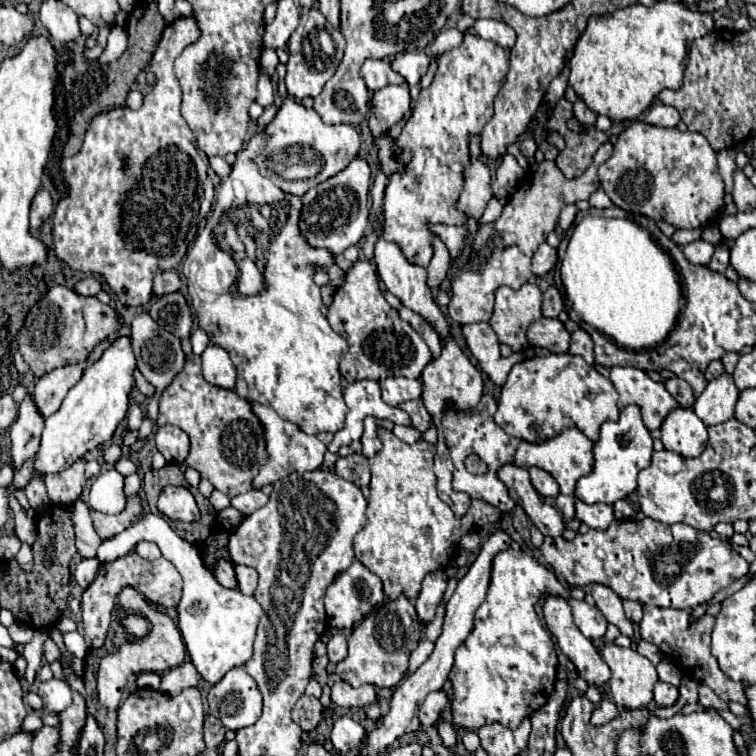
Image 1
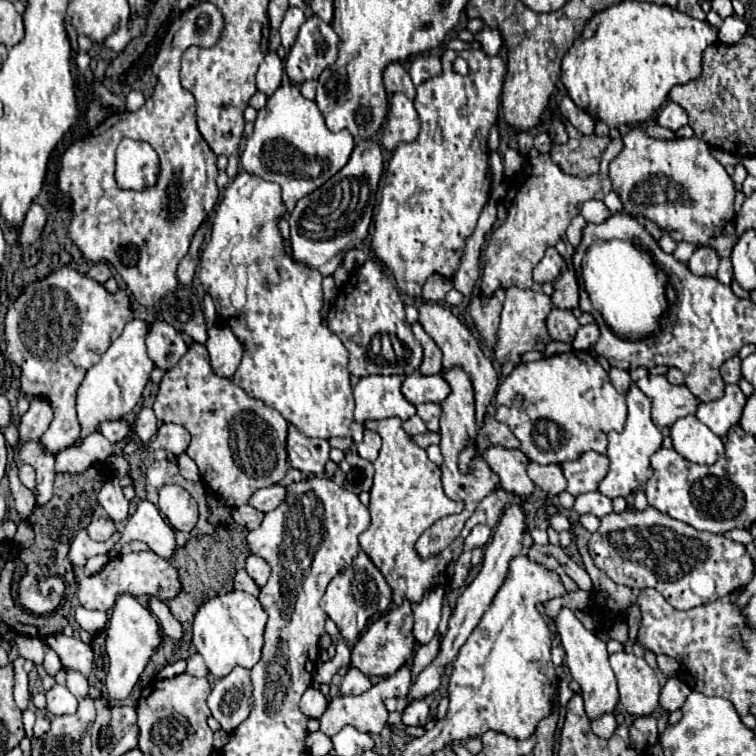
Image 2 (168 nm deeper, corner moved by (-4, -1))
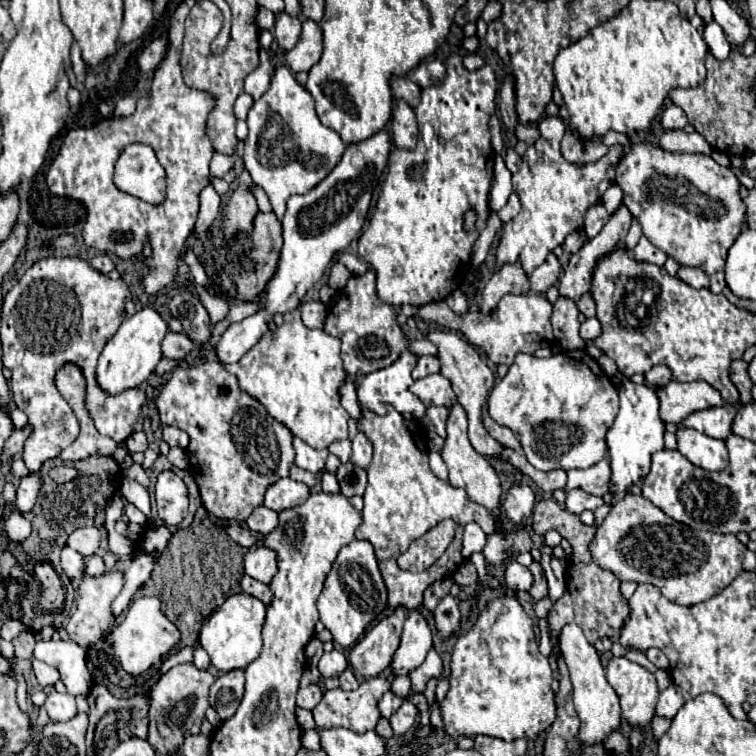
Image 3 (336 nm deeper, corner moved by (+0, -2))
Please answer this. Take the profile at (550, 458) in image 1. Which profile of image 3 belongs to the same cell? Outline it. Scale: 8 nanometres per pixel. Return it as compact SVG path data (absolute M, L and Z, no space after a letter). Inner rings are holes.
M603 458L601 462L593 464L591 468L585 470L567 470L567 486L565 492L571 492L575 488L581 488L593 496L603 496L609 490L609 476L611 476L611 468L607 466L607 458Z

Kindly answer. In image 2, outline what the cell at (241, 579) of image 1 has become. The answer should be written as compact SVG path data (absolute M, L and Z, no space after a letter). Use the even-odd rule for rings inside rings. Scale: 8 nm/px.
M249 555L249 557L247 557L247 573L251 575L251 579L253 579L259 587L263 587L263 585L267 583L267 579L269 579L271 567L269 567L269 563L267 563L263 557L259 557L259 555Z

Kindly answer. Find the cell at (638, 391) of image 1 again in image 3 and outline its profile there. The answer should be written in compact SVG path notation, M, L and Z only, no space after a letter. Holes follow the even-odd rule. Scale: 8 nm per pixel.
M669 382L667 386L655 388L655 394L659 394L659 416L663 418L663 422L673 422L673 424L679 424L691 412L723 404L719 392L713 390L707 382L687 382L687 384L683 384L683 382Z

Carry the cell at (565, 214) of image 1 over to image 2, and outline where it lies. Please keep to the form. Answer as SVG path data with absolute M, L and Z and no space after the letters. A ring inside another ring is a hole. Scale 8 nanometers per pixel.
M577 215L577 217L571 221L571 225L567 227L567 241L569 241L573 247L579 247L585 225L587 225L587 221L585 221L581 215Z

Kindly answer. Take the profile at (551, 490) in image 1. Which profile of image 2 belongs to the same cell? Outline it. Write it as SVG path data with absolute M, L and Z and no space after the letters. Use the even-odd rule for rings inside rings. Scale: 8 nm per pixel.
M529 463L527 467L527 475L531 477L531 481L541 487L543 491L551 493L551 495L559 495L561 491L567 489L567 479L563 475L561 465L539 465L539 463Z

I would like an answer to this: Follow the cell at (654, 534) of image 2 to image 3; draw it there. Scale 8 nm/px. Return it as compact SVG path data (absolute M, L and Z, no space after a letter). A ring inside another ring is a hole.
M627 494L613 504L603 524L597 526L589 550L595 564L611 570L619 580L653 584L667 600L681 606L693 606L719 594L735 580L743 570L745 546L735 534L693 530L669 518L643 496Z

